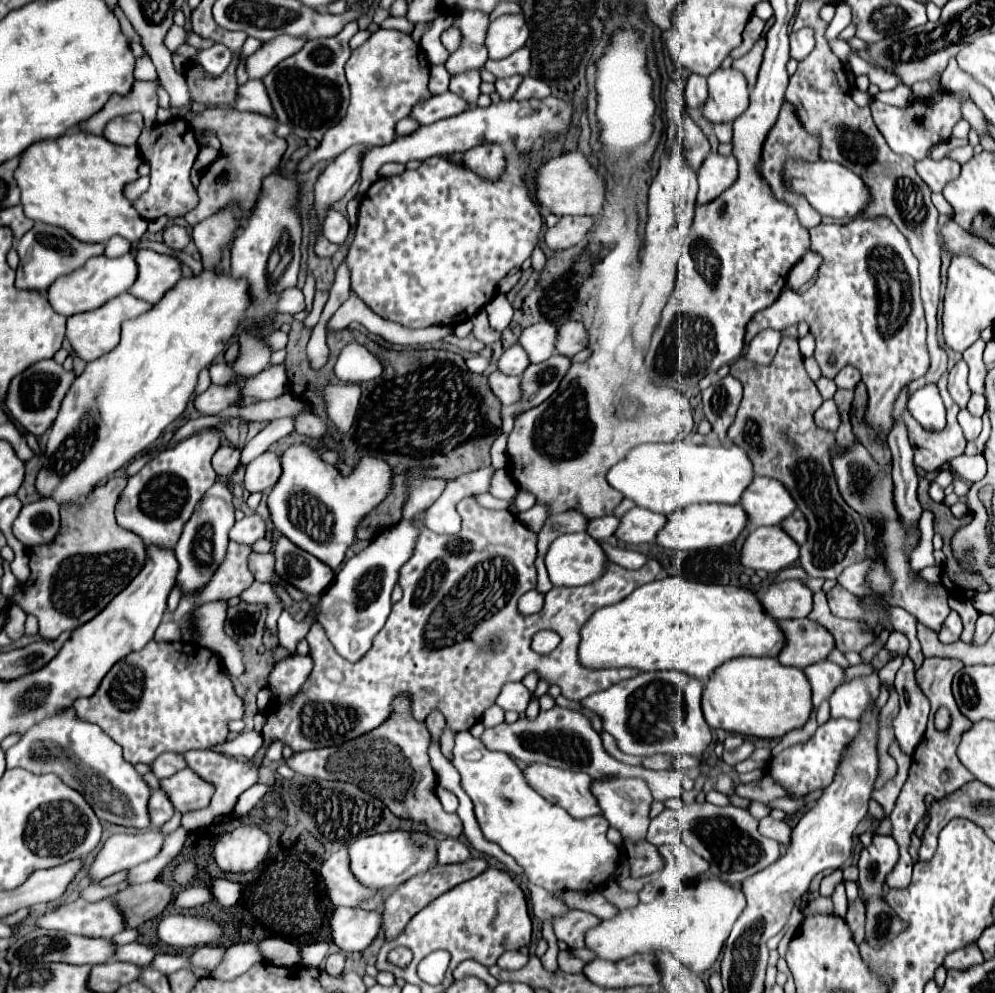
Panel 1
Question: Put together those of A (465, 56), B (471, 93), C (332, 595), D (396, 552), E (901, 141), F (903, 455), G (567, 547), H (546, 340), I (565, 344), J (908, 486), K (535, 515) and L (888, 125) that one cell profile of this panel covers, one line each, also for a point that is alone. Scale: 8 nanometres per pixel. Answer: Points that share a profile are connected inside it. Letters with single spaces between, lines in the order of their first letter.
A
B
C D
E L
F J
G
H
I
K

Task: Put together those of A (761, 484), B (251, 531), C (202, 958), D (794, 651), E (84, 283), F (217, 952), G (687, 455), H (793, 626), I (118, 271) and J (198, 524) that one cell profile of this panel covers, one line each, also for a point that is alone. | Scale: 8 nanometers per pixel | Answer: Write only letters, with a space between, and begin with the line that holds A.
A
B
C F
D H
E I
G
J

